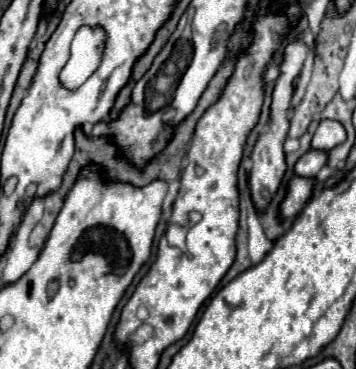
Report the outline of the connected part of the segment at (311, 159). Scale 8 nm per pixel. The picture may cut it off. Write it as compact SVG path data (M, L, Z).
M308 151L306 155L302 155L298 159L298 163L294 165L294 173L298 177L306 177L306 179L314 179L316 173L326 165L326 153L316 153L316 151Z

